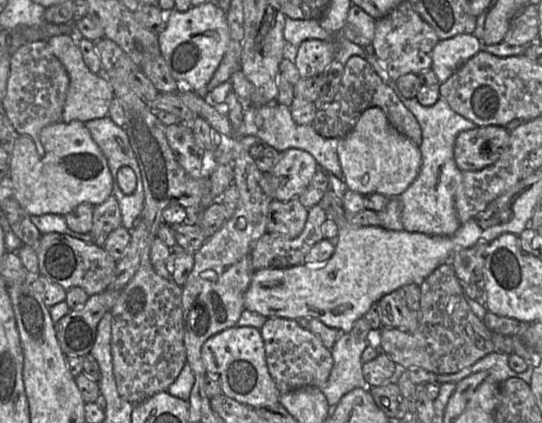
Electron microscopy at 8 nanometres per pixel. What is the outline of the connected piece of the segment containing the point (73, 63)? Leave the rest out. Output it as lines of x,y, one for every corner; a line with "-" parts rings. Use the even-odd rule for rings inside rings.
55,35
50,37
46,42
54,56
63,64
69,76
69,86
63,108
62,122
69,123
73,120
78,120
85,123
107,116
109,106
114,98
108,78
90,71
83,60
77,42
71,35

